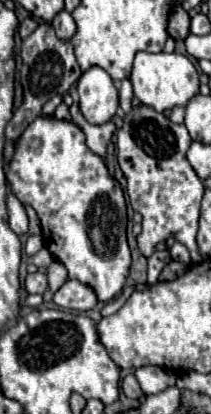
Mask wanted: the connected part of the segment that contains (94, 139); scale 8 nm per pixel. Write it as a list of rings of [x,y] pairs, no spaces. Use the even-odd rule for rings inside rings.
[[[76,101],[70,105],[70,115],[72,115],[72,121],[84,131],[84,135],[86,135],[86,145],[88,145],[94,153],[106,157],[106,145],[110,143],[110,139],[112,139],[112,135],[114,135],[114,131],[116,131],[114,123],[112,123],[112,121],[108,121],[108,123],[104,123],[104,125],[92,125],[92,123],[88,123],[88,121],[82,117],[80,109],[76,107]]]

